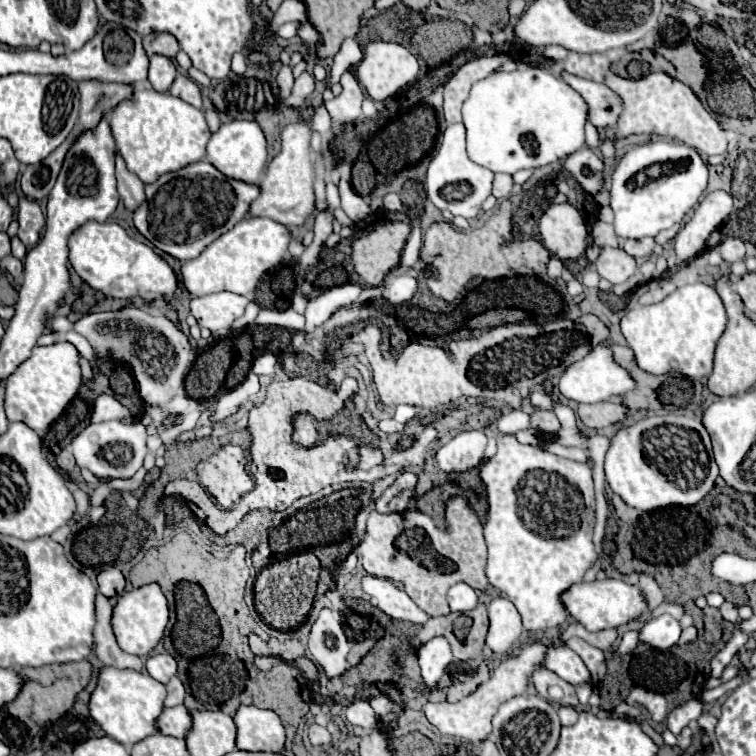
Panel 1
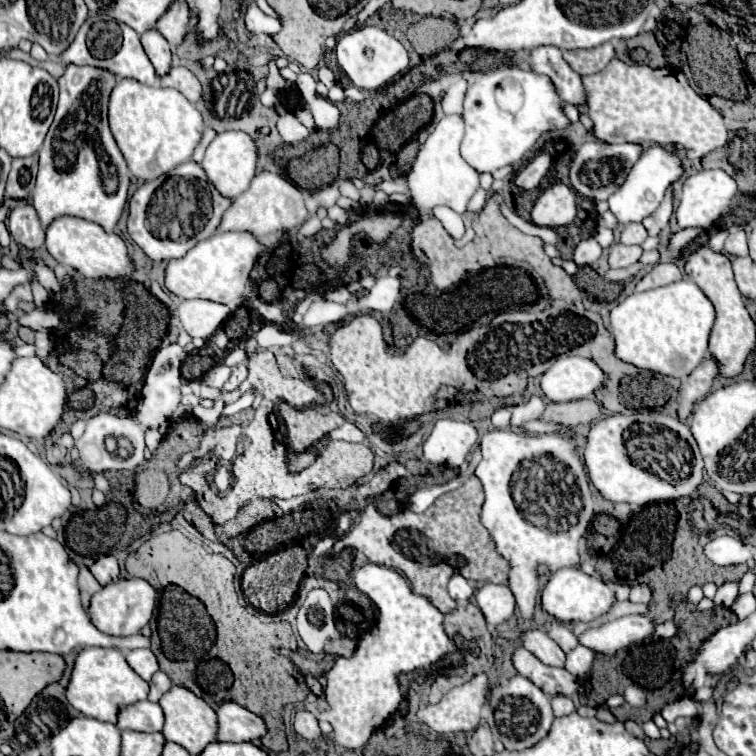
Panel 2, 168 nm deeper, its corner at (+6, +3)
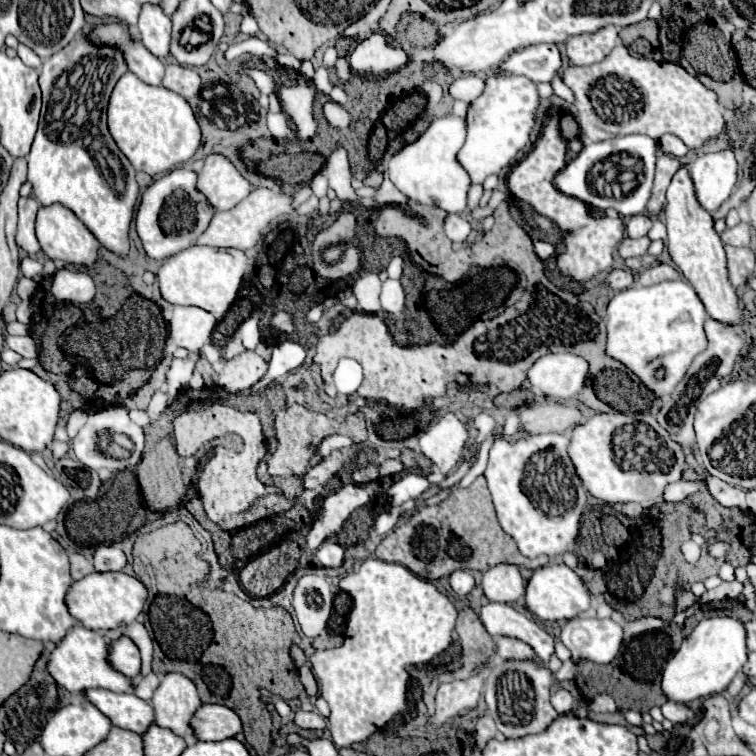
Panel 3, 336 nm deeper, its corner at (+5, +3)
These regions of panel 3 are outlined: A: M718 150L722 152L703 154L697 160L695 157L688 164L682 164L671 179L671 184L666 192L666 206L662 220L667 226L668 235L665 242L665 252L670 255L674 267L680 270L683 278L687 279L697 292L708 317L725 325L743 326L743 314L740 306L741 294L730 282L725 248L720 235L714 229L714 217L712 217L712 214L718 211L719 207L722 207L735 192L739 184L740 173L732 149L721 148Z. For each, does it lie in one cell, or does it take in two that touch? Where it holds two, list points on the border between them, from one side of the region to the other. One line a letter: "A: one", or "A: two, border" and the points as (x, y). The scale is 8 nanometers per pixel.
A: two, border (688, 164), (688, 176), (692, 181), (696, 201), (711, 214)

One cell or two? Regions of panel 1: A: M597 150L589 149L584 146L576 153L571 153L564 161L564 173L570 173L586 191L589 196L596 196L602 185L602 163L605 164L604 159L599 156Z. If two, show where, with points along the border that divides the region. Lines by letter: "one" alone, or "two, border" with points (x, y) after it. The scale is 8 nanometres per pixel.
A: one

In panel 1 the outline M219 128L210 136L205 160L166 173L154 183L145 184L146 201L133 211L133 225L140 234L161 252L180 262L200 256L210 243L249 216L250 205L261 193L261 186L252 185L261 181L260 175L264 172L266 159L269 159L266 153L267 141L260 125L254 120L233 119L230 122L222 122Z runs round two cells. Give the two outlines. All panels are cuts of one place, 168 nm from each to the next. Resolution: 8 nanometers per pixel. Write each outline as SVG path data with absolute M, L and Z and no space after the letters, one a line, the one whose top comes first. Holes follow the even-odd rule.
M233 119L230 122L222 122L219 128L210 136L205 160L221 173L225 173L226 177L250 183L261 181L260 175L264 172L266 159L269 158L266 153L267 141L260 125L254 120Z
M208 160L198 161L145 184L146 201L133 211L133 225L161 252L188 261L249 216L250 205L260 193L261 186L226 177Z

